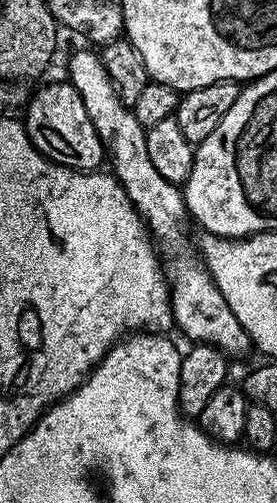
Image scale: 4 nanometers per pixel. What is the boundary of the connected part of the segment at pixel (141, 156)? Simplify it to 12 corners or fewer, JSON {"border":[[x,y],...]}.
{"border":[[99,53],[70,81],[170,279],[175,329],[229,359],[253,349],[188,239],[181,187]]}

